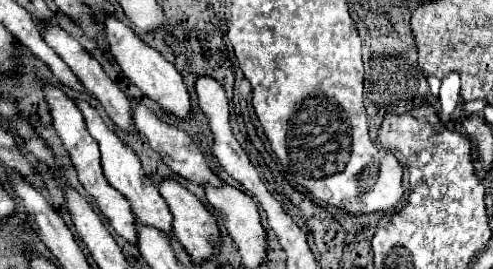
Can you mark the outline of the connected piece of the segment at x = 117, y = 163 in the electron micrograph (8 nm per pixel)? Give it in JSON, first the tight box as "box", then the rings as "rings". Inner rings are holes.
{"box":[76,101,174,237],"rings":[[[76,101],[78,109],[82,111],[84,119],[86,119],[86,127],[88,127],[88,133],[98,141],[100,145],[100,153],[102,153],[102,169],[104,169],[104,177],[108,179],[108,183],[118,189],[132,205],[132,213],[136,215],[136,223],[144,223],[144,225],[152,225],[152,227],[158,227],[162,229],[164,233],[168,233],[170,237],[174,235],[172,233],[172,217],[170,217],[170,211],[162,199],[162,195],[158,193],[156,185],[144,175],[142,171],[142,163],[140,163],[140,157],[138,153],[128,145],[124,143],[104,121],[102,117],[98,115],[98,111],[88,105],[86,101]]]}

